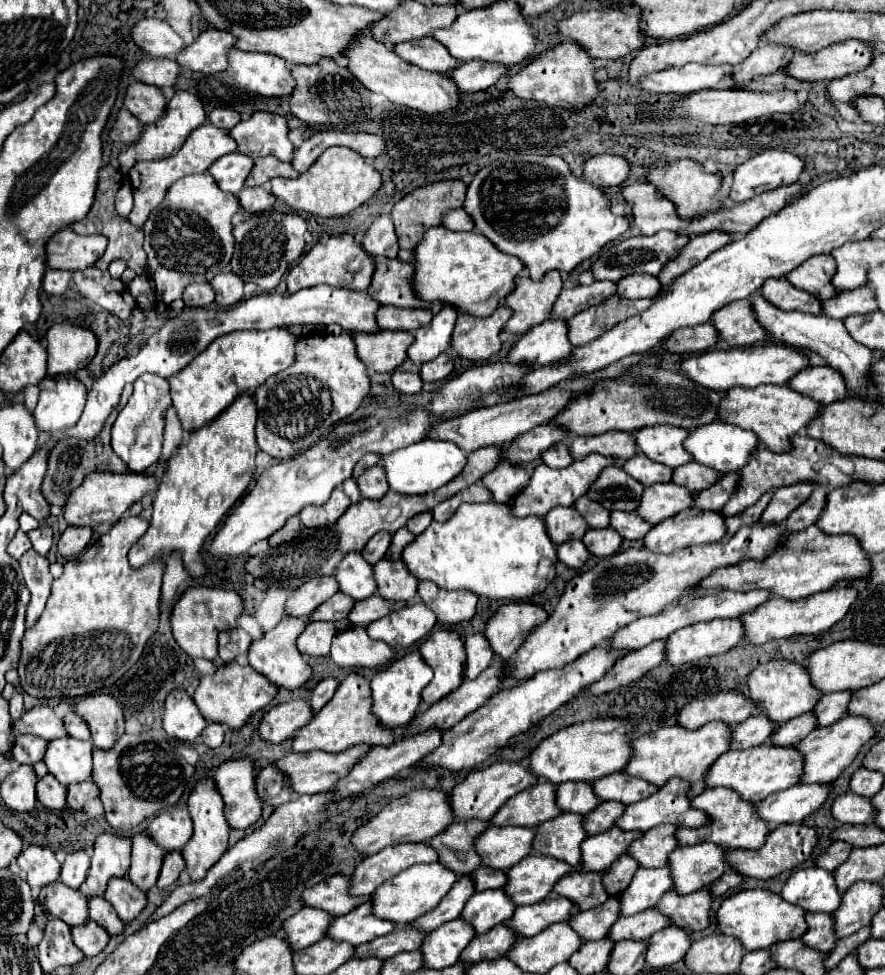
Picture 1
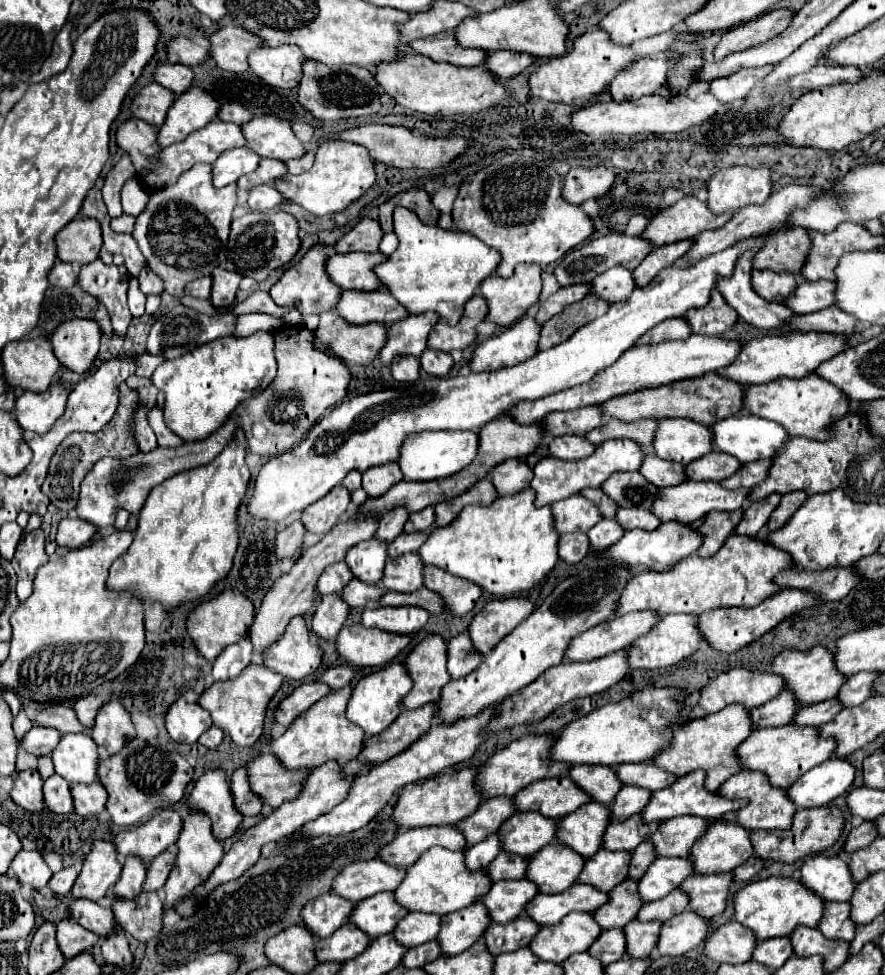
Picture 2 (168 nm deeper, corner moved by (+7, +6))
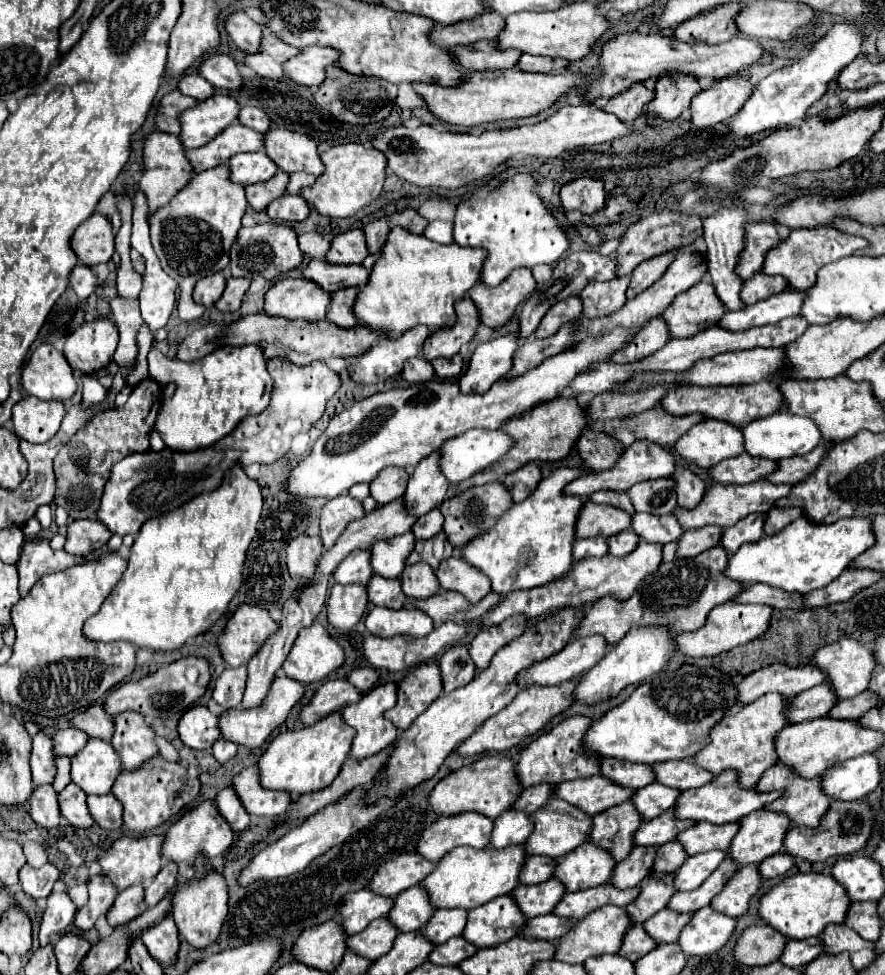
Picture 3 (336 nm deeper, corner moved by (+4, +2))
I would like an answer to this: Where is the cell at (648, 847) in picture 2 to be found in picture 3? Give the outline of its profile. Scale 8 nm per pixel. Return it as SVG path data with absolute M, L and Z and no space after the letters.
M671 840L663 846L657 848L657 856L655 856L655 866L653 866L653 872L673 872L675 868L679 868L683 864L683 860L687 858L685 850L681 848L679 842Z

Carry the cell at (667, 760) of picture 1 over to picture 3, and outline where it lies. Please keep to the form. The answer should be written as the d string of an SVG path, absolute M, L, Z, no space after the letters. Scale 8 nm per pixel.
M765 694L759 696L755 702L741 708L737 714L727 714L721 718L721 722L715 724L711 730L711 742L693 758L697 766L717 776L723 770L735 770L739 774L739 786L753 788L761 774L771 768L777 762L773 738L775 734L787 726L787 720L783 716L783 710L789 700L781 698L779 694Z

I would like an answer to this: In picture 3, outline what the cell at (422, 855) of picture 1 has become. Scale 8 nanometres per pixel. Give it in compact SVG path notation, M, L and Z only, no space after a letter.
M465 812L459 816L445 816L423 830L415 852L429 862L437 862L455 846L473 846L481 850L487 848L491 830L493 822L481 814Z

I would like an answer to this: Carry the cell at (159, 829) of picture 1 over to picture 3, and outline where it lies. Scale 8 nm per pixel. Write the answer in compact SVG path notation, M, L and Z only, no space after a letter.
M137 834L137 836L121 836L111 844L107 854L101 860L101 872L117 886L117 890L125 890L131 884L141 884L151 880L163 866L163 834Z

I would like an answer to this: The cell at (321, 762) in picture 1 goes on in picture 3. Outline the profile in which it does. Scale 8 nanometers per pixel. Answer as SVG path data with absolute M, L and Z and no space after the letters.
M259 766L245 768L233 778L233 786L243 806L251 816L283 816L287 806L291 806L291 796L287 792L275 792L261 786Z

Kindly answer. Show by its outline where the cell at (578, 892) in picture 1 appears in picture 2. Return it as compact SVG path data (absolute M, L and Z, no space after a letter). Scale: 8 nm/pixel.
M598 850L592 858L586 860L584 874L580 874L580 882L600 886L600 890L612 890L620 882L628 878L630 852L610 852Z

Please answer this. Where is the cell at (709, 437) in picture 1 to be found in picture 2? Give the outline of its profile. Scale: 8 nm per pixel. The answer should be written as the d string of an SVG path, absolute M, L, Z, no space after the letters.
M744 412L728 416L726 420L714 424L712 432L714 432L714 448L740 458L740 462L744 464L762 460L762 458L774 458L774 454L782 450L784 444L790 440L790 434L782 424L754 416L754 414L744 414Z

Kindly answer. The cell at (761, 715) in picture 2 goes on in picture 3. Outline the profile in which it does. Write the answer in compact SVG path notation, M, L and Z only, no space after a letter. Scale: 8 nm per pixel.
M819 684L819 686L813 686L811 690L805 690L803 694L791 698L791 702L785 710L785 718L791 724L823 718L823 716L827 716L827 712L833 708L835 702L837 702L837 698L831 692L831 686Z

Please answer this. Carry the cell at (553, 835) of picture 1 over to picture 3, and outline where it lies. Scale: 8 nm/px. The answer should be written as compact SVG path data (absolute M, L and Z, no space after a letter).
M631 802L613 806L597 816L593 816L593 828L589 842L603 846L617 862L625 858L633 848L633 832L641 824L641 818Z

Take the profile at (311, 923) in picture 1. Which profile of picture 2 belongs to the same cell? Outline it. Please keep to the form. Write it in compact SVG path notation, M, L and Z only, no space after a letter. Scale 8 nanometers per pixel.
M324 894L314 902L308 902L308 906L304 906L304 926L308 926L318 938L328 938L350 920L354 908L354 902L338 894Z

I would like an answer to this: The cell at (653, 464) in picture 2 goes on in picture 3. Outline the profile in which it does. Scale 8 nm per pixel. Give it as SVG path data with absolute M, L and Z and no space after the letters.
M677 468L671 474L671 480L675 482L677 490L677 502L683 508L695 508L703 498L703 480L691 472L689 468Z

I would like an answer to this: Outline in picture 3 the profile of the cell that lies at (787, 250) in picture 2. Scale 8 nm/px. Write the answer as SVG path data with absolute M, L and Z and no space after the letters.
M771 222L747 224L747 244L737 264L737 274L743 280L749 280L753 274L757 274L763 268L767 250L773 250L779 242L783 242L783 236Z

